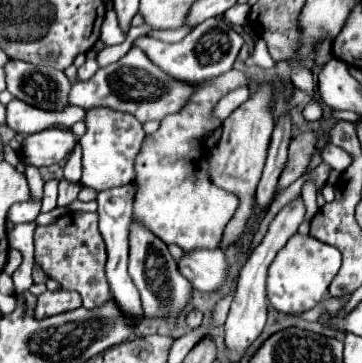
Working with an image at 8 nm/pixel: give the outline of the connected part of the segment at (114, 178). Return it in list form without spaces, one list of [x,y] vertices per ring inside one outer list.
[[[112,108],[86,110],[86,134],[80,138],[82,146],[82,184],[96,192],[130,184],[134,180],[134,156],[144,140],[144,130],[138,118],[128,112],[116,112]]]

